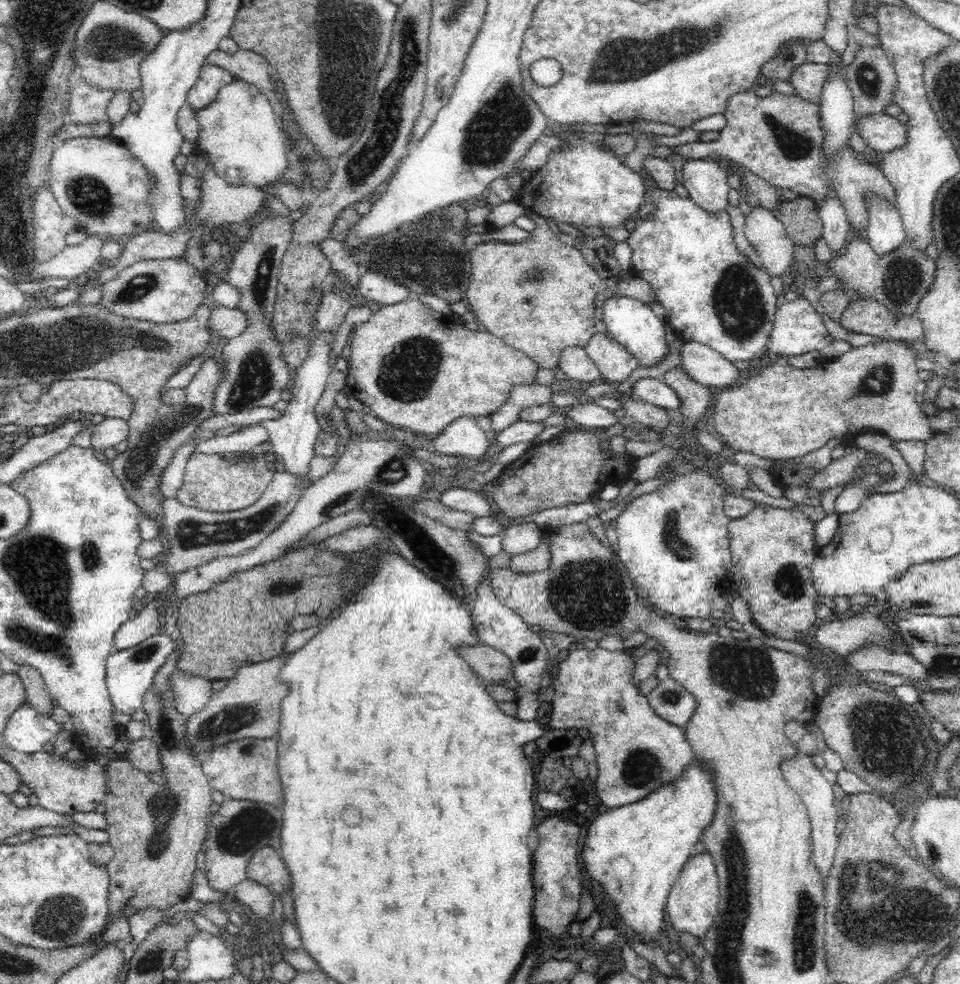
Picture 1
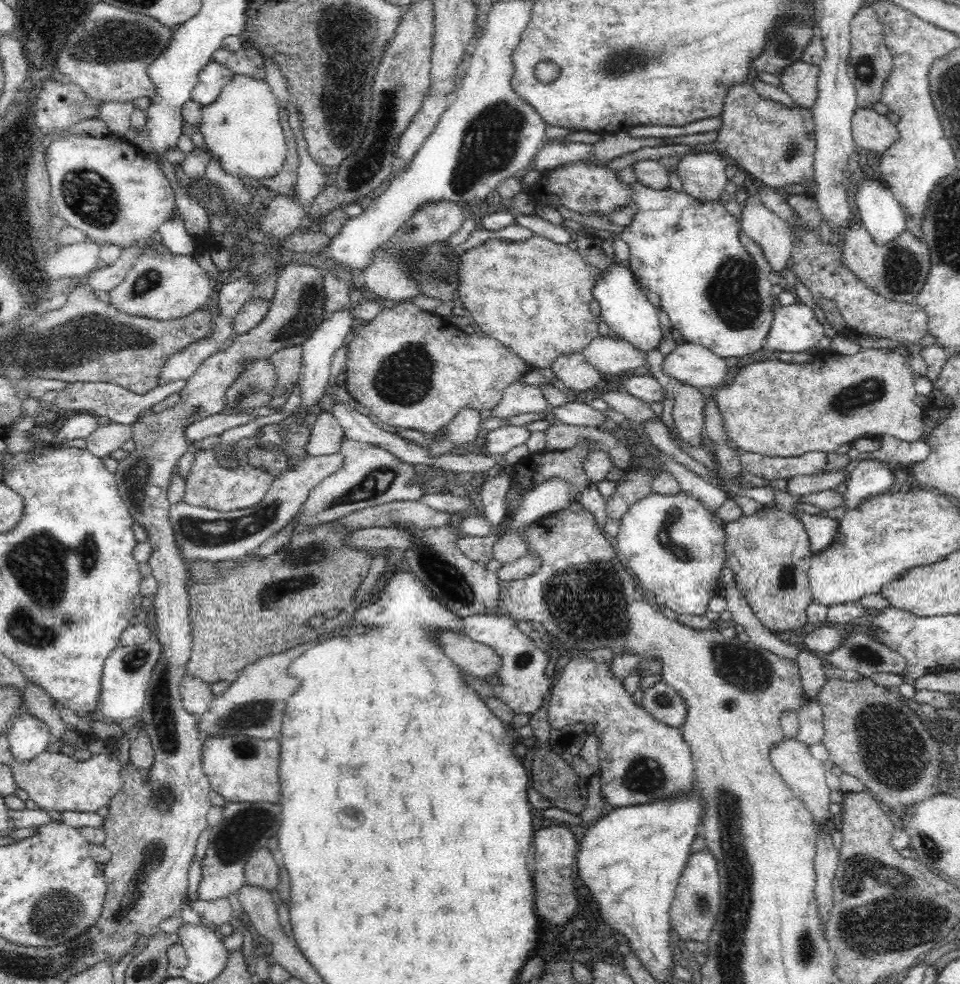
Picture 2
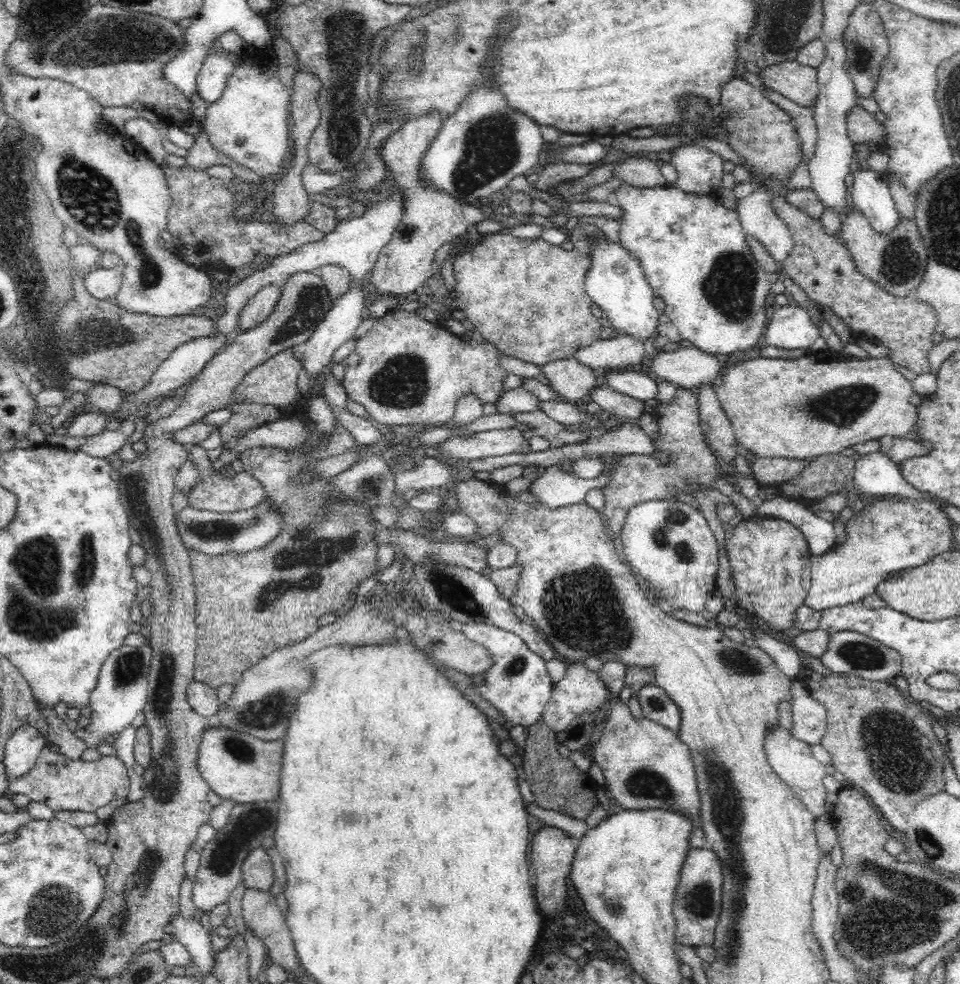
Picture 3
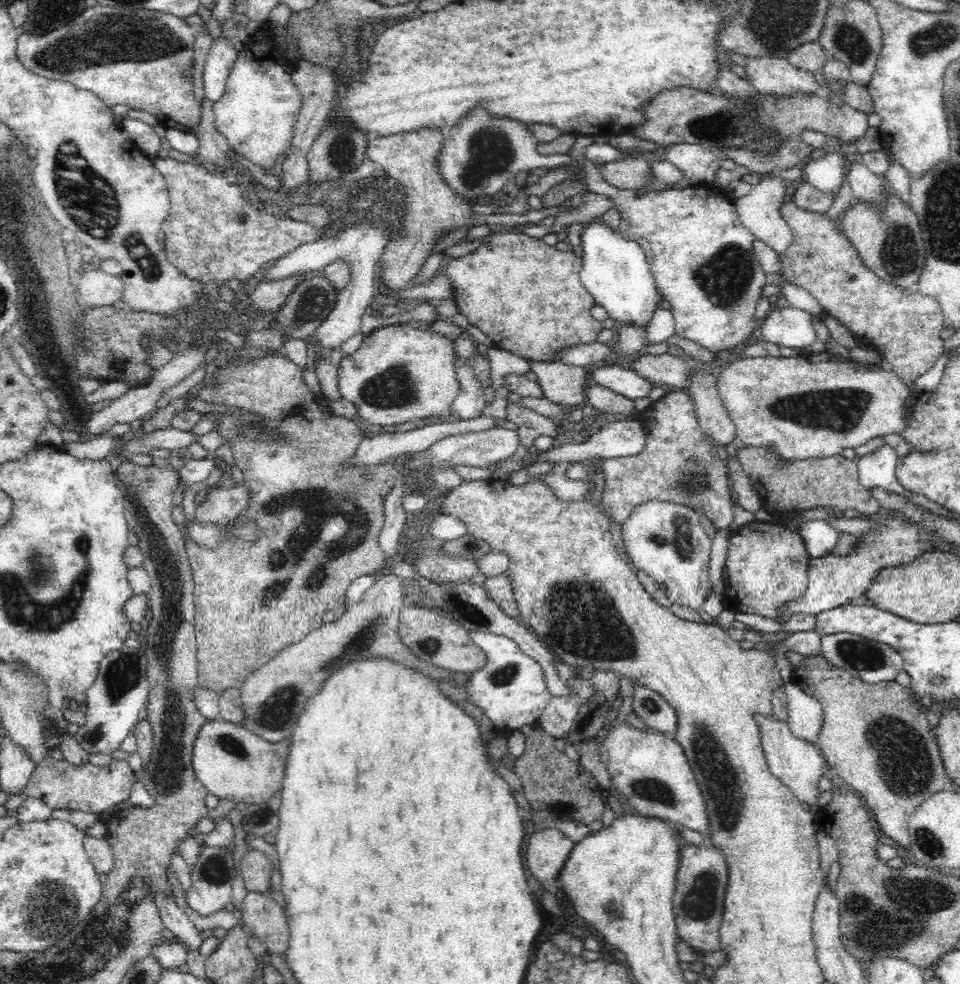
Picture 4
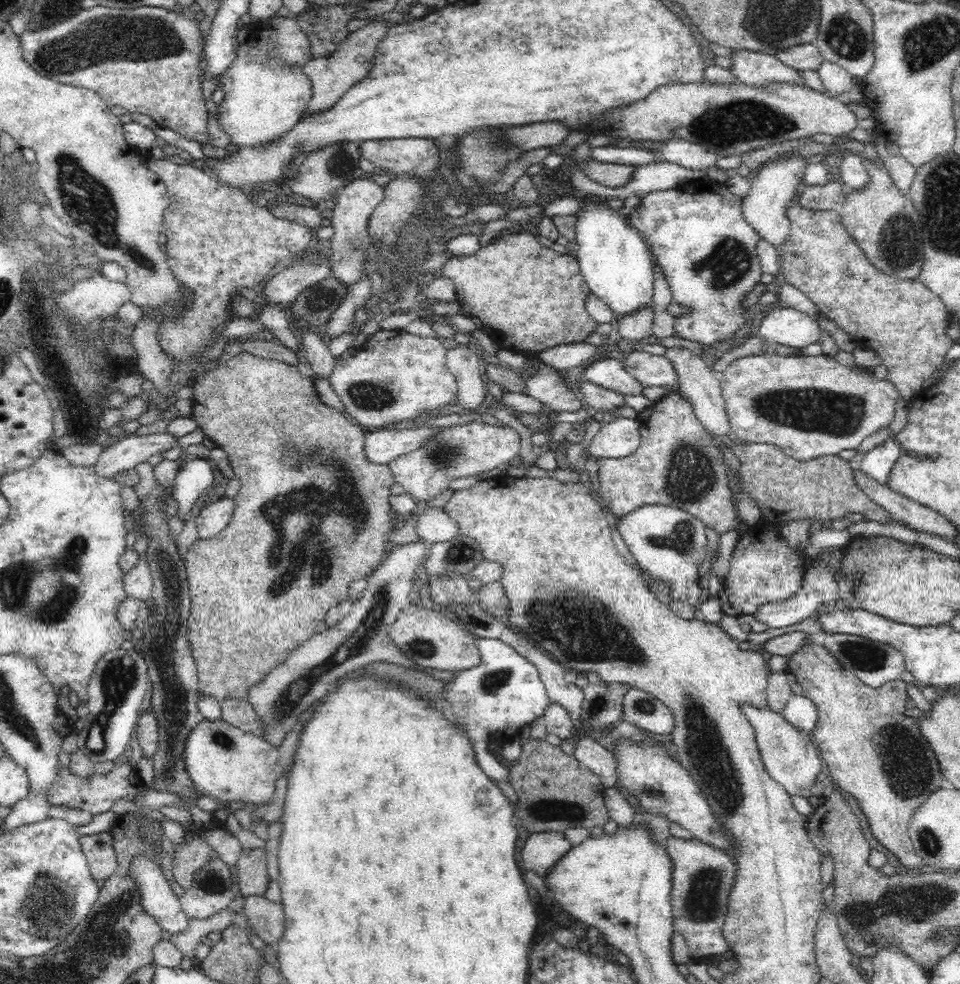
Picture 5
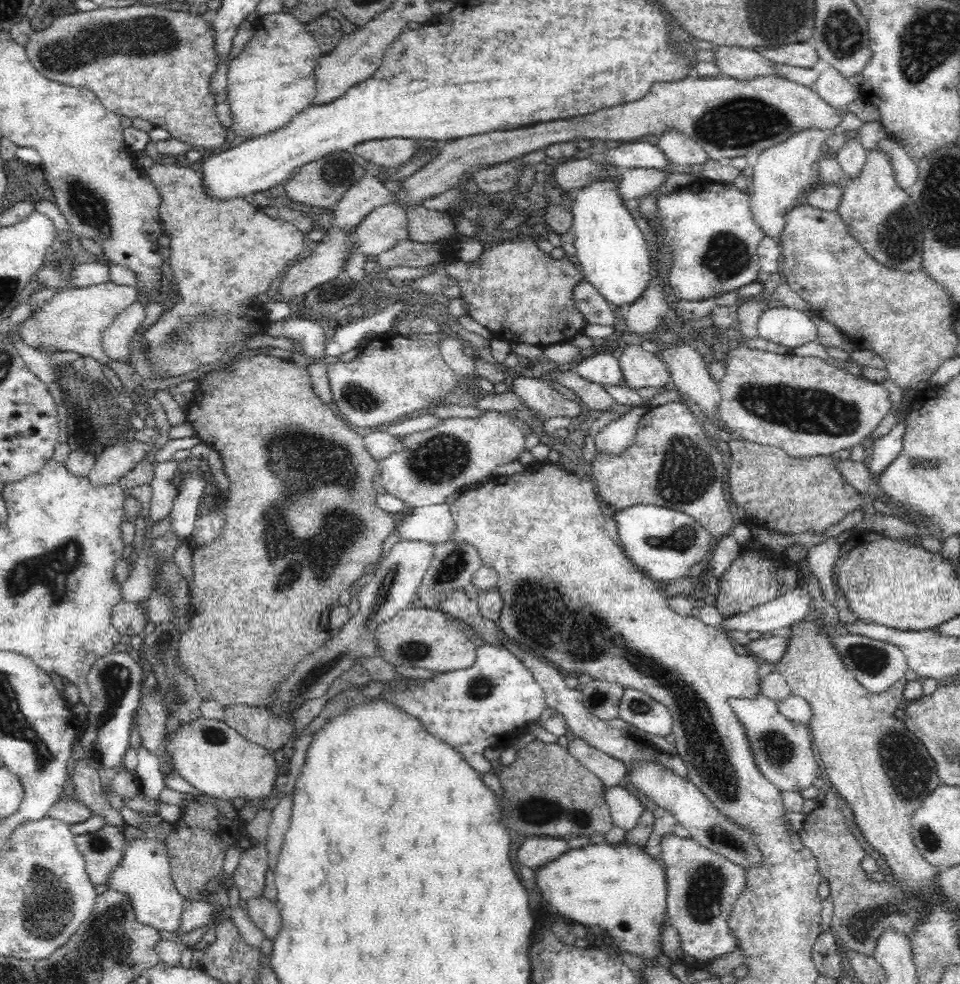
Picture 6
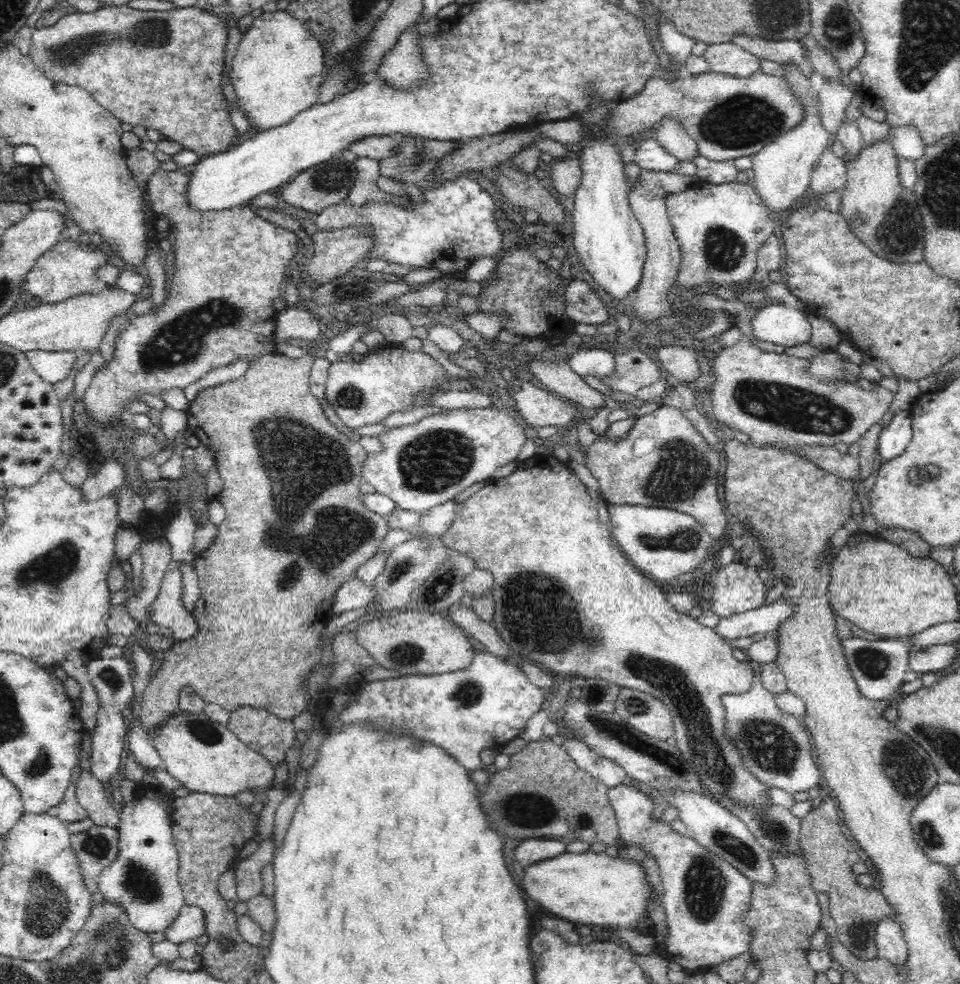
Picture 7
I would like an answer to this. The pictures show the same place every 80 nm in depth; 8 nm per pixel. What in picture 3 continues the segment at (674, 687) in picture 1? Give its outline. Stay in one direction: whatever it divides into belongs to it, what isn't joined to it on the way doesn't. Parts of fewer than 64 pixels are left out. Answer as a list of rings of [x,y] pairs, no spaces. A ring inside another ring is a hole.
[[[651,684],[639,690],[637,699],[646,719],[679,732],[681,712],[667,692]]]

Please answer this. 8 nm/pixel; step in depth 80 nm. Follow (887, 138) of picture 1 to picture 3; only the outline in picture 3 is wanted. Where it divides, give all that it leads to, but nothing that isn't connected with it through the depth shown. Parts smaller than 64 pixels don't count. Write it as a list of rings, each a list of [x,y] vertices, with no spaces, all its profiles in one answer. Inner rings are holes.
[[[856,105],[846,112],[846,135],[854,144],[872,142],[880,148],[886,138],[884,124],[876,121],[874,114]]]

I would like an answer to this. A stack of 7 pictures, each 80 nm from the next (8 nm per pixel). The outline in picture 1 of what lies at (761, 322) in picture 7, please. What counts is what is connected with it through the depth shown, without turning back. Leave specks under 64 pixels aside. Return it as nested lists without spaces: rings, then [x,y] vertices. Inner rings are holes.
[[[802,296],[794,301],[788,301],[777,308],[775,312],[775,322],[767,344],[768,352],[776,352],[776,356],[796,356],[811,350],[819,349],[824,344],[824,338],[828,335],[822,317]]]

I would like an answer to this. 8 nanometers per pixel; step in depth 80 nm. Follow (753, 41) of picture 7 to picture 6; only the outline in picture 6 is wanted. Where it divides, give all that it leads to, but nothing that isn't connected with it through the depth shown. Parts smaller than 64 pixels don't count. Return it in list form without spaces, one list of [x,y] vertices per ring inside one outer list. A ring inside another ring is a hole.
[[[806,41],[782,44],[782,46],[774,48],[756,47],[754,51],[758,51],[763,58],[767,58],[771,63],[797,68],[812,69],[819,60],[819,55]]]

